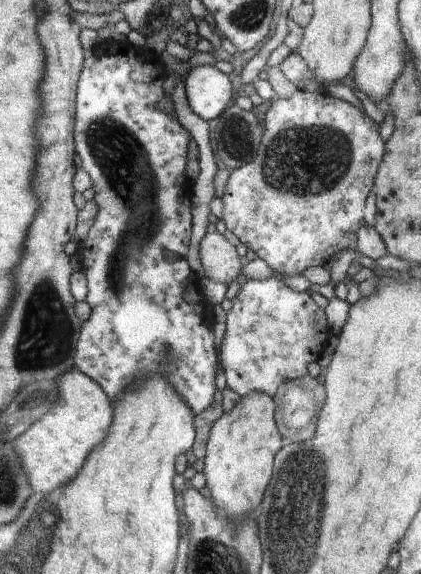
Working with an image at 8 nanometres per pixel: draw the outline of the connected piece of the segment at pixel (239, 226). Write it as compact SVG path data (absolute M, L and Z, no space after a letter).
M294 89L291 95L287 97L272 98L271 106L266 113L266 125L261 138L260 152L256 158L244 164L240 168L231 171L228 177L224 194L221 196L223 200L223 215L226 228L252 252L256 252L257 258L262 258L270 268L276 273L279 272L283 276L298 276L302 274L309 266L325 266L331 260L332 256L337 252L352 247L356 242L356 232L362 226L362 212L364 212L364 204L366 204L366 196L372 188L372 184L376 182L377 173L380 172L378 166L381 166L382 160L382 140L378 136L378 125L372 117L368 118L362 110L353 106L347 101L330 96L327 92L313 93L309 91L301 91Z

